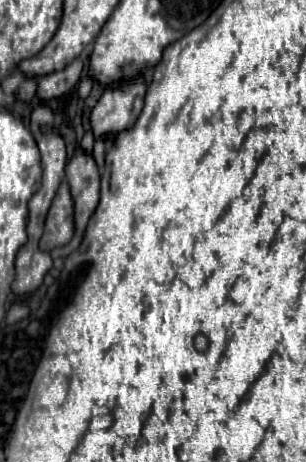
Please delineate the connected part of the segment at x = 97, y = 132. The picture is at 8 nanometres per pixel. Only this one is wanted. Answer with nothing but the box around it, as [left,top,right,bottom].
[91,78,145,140]

